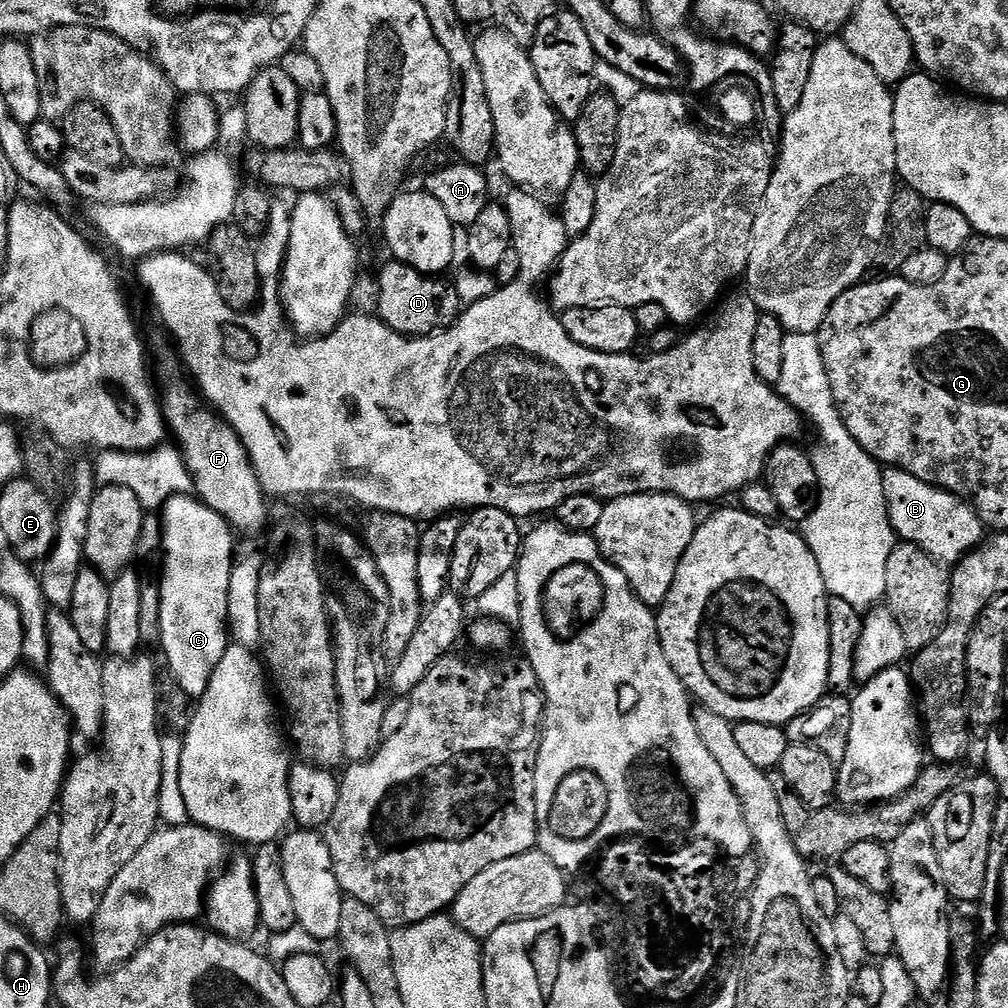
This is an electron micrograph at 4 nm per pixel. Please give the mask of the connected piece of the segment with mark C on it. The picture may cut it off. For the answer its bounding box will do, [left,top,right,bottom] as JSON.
[160,495,234,698]

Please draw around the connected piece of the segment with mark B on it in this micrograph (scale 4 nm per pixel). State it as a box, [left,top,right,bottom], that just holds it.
[882,467,986,566]

